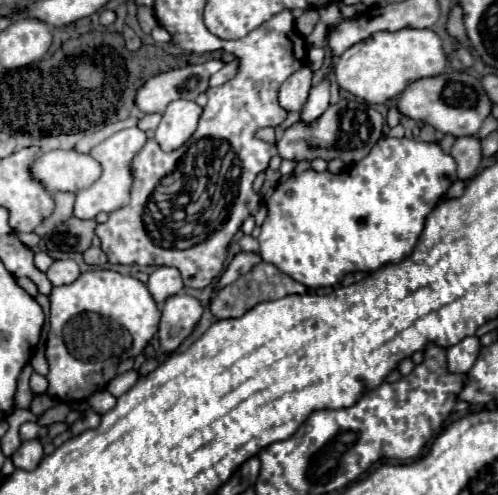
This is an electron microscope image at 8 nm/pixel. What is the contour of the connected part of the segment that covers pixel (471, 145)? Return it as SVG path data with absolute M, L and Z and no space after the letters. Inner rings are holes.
M462 136L456 138L450 156L456 160L458 178L468 180L476 174L478 164L482 160L482 144L478 136Z

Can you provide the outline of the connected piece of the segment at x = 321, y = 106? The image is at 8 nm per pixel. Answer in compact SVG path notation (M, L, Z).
M320 82L318 86L312 88L304 108L302 108L302 120L310 122L314 118L318 118L330 104L330 92L328 92L328 82Z

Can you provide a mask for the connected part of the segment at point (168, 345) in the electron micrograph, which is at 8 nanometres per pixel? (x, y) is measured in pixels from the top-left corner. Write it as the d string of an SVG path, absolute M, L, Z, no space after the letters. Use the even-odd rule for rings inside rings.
M174 294L166 300L160 320L160 348L162 354L174 352L198 326L204 314L202 304L188 294Z

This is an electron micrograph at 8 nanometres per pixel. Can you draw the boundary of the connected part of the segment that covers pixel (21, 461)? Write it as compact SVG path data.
M28 440L28 442L22 442L22 446L14 452L12 462L20 470L34 470L42 462L42 458L44 458L42 444L38 440Z

